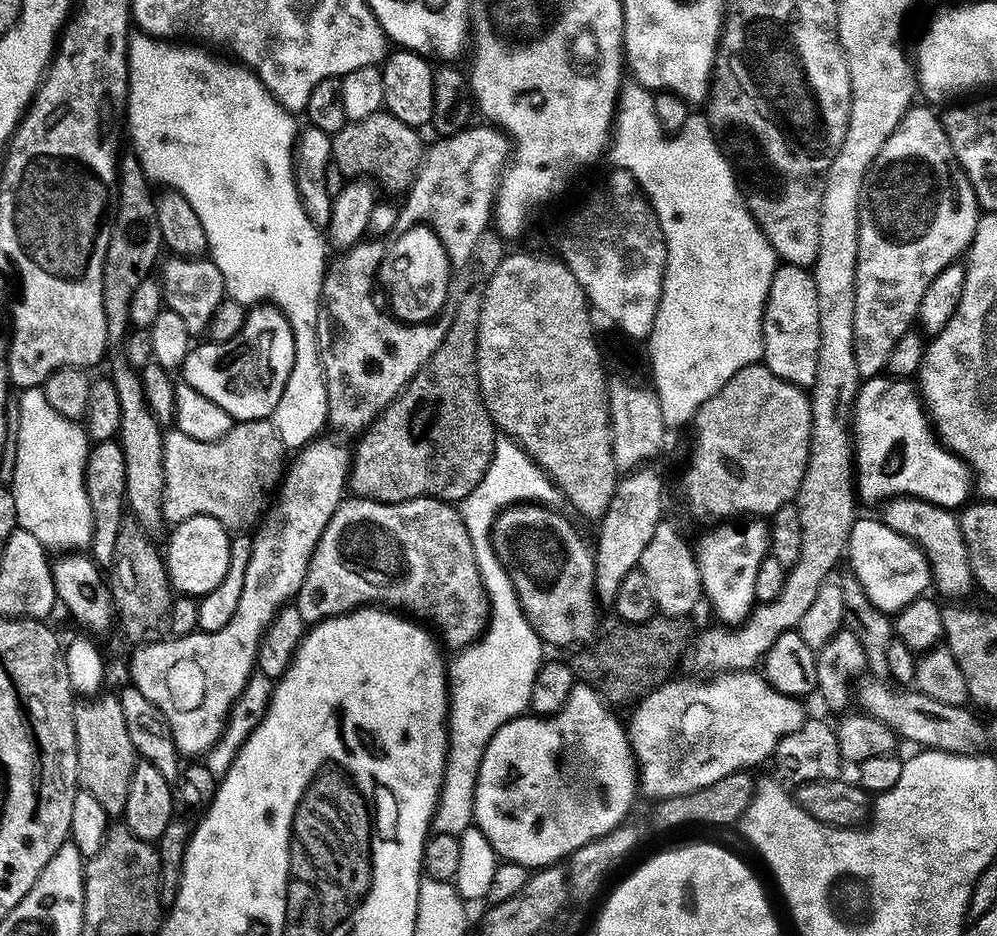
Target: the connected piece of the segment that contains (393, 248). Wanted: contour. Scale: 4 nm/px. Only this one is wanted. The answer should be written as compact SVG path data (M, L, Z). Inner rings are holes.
M414 229L397 235L381 255L376 273L375 307L390 310L392 318L402 324L428 321L435 312L443 313L448 302L448 289L454 271L447 261L445 247L429 229Z

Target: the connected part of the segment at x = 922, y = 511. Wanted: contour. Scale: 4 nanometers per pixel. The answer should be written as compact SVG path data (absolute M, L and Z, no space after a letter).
M900 496L897 500L887 501L883 505L882 519L884 525L906 539L914 541L932 568L935 591L940 591L948 602L964 602L974 592L972 567L968 550L964 546L964 535L955 511L939 508L925 500L916 500L913 496Z

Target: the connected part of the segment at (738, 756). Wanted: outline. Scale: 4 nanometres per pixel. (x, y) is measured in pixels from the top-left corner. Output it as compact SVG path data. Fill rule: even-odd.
M729 672L721 674L715 678L705 679L696 684L672 684L665 683L663 686L657 687L649 696L645 696L639 704L635 705L632 721L627 721L626 731L628 733L628 743L632 745L632 754L638 769L638 788L644 796L651 802L659 802L669 800L670 798L678 798L686 794L694 794L698 790L702 790L706 786L714 786L714 782L722 782L722 778L730 778L739 772L748 772L756 768L759 764L764 764L767 760L771 761L776 754L776 747L782 742L782 738L786 738L790 734L794 734L799 728L804 727L806 717L804 717L804 708L799 699L791 696L783 696L780 692L772 689L771 684L763 675L751 672Z

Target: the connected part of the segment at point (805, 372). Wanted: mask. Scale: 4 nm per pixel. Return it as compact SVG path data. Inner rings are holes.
M791 266L777 267L768 305L764 307L763 363L787 384L805 390L815 388L820 365L820 311L816 278L811 271Z

